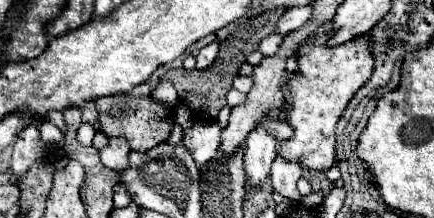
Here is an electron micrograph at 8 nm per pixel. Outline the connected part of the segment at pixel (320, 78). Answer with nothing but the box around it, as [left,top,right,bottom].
[279,30,375,172]

